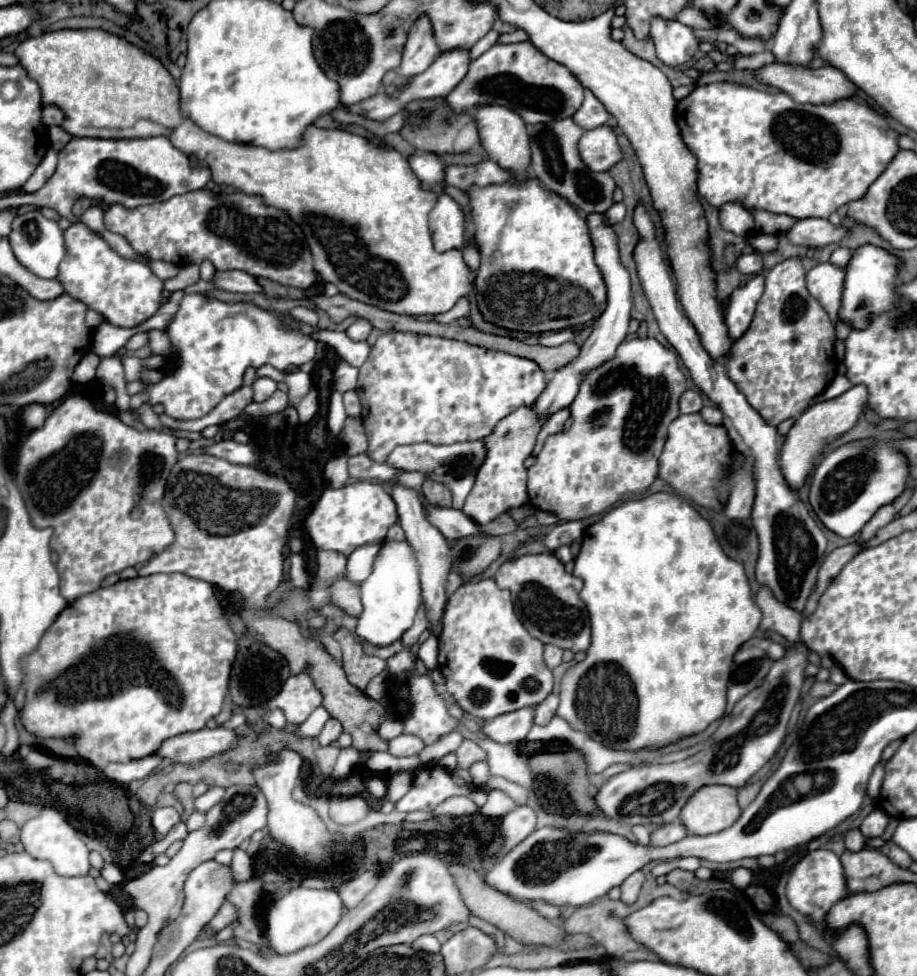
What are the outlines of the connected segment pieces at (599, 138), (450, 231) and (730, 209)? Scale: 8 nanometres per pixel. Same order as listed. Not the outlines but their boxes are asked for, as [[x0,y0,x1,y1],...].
[[579,124,623,172],[429,194,463,252],[719,204,755,236]]

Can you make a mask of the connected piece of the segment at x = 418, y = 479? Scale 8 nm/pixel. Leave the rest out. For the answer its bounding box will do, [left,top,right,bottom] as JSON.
[399,472,429,490]

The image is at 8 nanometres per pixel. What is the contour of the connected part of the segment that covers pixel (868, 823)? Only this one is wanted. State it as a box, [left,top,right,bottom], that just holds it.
[861,810,889,836]

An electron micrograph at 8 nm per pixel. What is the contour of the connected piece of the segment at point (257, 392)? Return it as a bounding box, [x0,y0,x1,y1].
[253,378,277,402]

